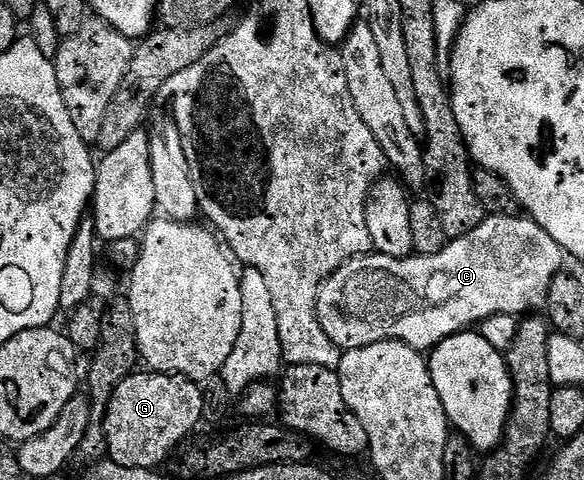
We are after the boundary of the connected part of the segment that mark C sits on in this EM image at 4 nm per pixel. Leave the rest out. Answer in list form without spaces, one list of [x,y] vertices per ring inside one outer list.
[[[487,214],[476,228],[448,242],[441,254],[412,254],[405,258],[368,254],[346,260],[319,287],[315,309],[325,334],[329,334],[341,350],[373,346],[373,342],[386,340],[430,350],[453,333],[474,329],[491,316],[518,317],[542,309],[547,302],[549,286],[553,286],[553,278],[564,271],[563,260],[562,246],[553,242],[553,238],[549,238],[546,230],[534,220],[519,214]]]

